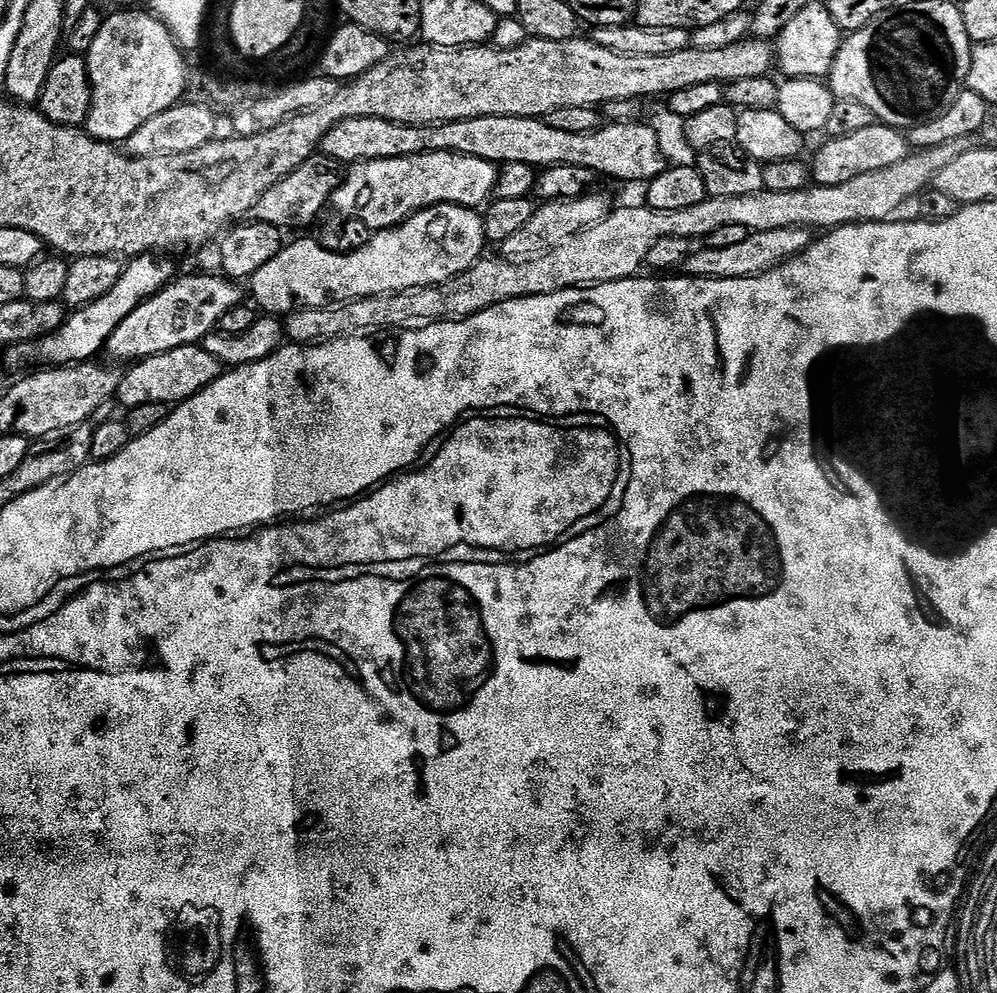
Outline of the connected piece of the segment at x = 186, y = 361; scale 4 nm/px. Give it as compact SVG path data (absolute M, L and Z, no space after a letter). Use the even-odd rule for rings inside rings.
M187 344L178 346L178 350L166 350L166 354L154 354L145 356L133 363L132 368L120 377L120 385L116 387L115 399L125 404L125 409L132 409L138 406L145 406L147 403L162 403L169 406L181 404L183 400L189 400L194 394L198 394L210 382L214 382L222 374L222 365L214 354L206 354L206 350L200 344Z

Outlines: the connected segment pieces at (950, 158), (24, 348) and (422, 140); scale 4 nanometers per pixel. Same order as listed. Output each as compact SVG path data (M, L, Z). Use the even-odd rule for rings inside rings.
M973 137L958 138L946 142L942 146L921 148L909 151L902 162L894 166L886 166L886 170L874 170L870 174L861 174L850 182L842 182L842 186L822 186L817 184L802 190L794 190L794 194L774 194L762 191L742 198L718 198L709 196L707 200L698 202L698 206L690 206L686 210L654 210L647 206L641 208L617 207L602 222L590 226L578 236L572 237L564 244L559 244L555 252L535 260L513 262L503 258L477 260L470 270L458 274L444 284L435 284L433 288L413 288L410 292L397 292L391 296L367 296L361 300L350 300L343 304L327 308L297 308L295 312L287 313L286 336L293 344L319 344L326 340L337 340L339 336L359 336L361 334L384 334L389 330L403 330L409 326L437 324L443 320L465 320L468 316L478 314L495 304L501 304L523 296L541 296L554 294L567 288L587 288L615 280L631 280L641 267L645 267L650 246L658 242L658 238L686 238L692 240L700 236L707 238L718 230L718 226L746 226L749 232L762 230L778 230L779 228L810 228L813 230L831 230L844 224L874 224L891 220L904 203L915 201L920 193L931 185L932 179L942 170L942 166L950 166L958 154L968 152L973 148Z
M164 254L131 257L125 263L122 278L118 278L118 283L114 285L114 290L110 290L110 294L102 294L98 302L90 302L84 308L75 309L54 334L43 336L34 344L11 345L5 351L8 352L4 356L5 362L12 368L20 368L31 360L41 360L39 363L44 366L67 366L95 361L99 357L96 355L107 349L110 334L114 334L114 330L122 326L122 322L126 322L130 314L134 314L136 307L172 283L177 272L168 260L171 259Z
M483 116L469 120L452 120L449 124L395 124L382 118L346 118L322 138L319 151L336 160L342 166L359 164L361 160L385 160L403 156L421 156L427 152L457 152L463 156L473 156L501 165L510 162L526 162L533 168L552 168L556 164L582 166L597 177L613 176L616 180L653 180L666 167L664 148L656 137L656 132L645 122L608 122L597 132L590 134L566 134L566 130L554 130L543 119L531 116Z

